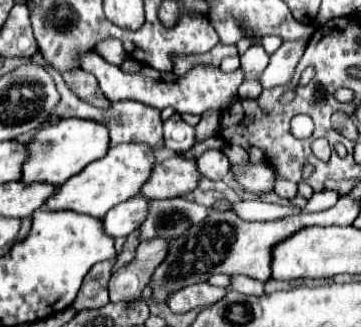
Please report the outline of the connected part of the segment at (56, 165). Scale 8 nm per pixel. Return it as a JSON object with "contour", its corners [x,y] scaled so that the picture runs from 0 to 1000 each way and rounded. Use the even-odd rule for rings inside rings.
{"contour":[[[166,364],[161,376],[122,388],[105,413],[72,443],[83,486],[66,498],[61,554],[127,554],[144,566],[183,560],[199,535],[222,529],[244,498],[271,492],[299,468],[299,394],[294,382],[255,364]]]}

